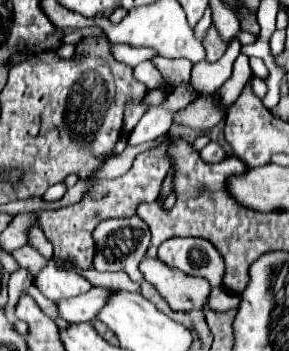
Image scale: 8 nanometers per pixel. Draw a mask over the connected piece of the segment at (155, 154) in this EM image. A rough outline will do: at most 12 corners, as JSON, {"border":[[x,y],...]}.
{"border":[[170,146],[134,158],[98,180],[80,202],[40,212],[60,258],[90,268],[92,232],[106,218],[154,202],[170,168]]}

